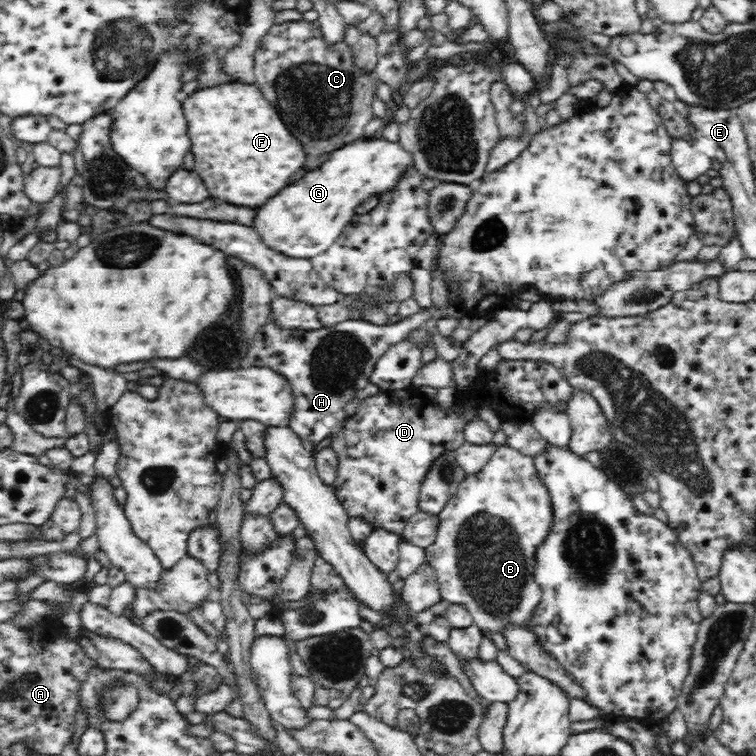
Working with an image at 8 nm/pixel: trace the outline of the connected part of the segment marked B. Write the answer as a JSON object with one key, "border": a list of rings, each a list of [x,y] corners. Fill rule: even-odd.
{"border":[[[500,445],[490,460],[458,486],[457,493],[439,512],[440,527],[436,542],[426,549],[426,562],[440,580],[439,591],[444,600],[462,605],[473,616],[473,624],[481,630],[497,632],[504,621],[523,626],[529,610],[538,602],[539,586],[531,580],[534,547],[542,542],[552,526],[552,509],[546,489],[535,476],[531,456],[516,448]]]}

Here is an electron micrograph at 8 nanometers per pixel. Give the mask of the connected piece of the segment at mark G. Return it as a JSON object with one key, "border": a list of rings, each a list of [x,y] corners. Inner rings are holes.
{"border":[[[375,137],[361,138],[354,141],[354,144],[348,143],[334,150],[334,154],[330,154],[330,158],[324,164],[320,164],[320,168],[310,170],[306,176],[294,180],[290,186],[278,190],[272,198],[268,198],[262,206],[258,206],[254,210],[252,230],[256,232],[260,242],[266,248],[270,248],[270,251],[295,260],[296,258],[311,260],[328,250],[342,234],[342,229],[349,225],[349,220],[356,213],[356,206],[364,200],[364,197],[373,192],[382,194],[384,189],[395,183],[399,172],[408,163],[411,163],[411,158],[403,148],[400,148],[398,142],[392,144]]]}

